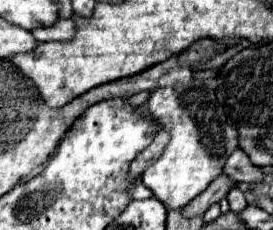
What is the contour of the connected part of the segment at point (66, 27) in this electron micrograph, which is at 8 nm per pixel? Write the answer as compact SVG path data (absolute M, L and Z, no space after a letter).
M61 19L57 25L53 27L45 27L45 29L33 29L35 39L37 41L71 41L75 35L75 21L73 19Z

